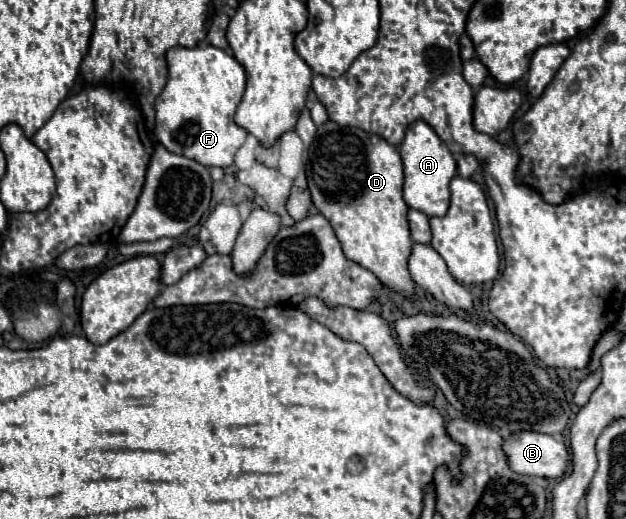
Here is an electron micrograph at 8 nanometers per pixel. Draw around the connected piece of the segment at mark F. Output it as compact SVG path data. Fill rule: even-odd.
M213 45L169 49L167 85L155 101L155 135L171 153L195 159L205 167L229 167L247 131L233 121L235 107L245 91L245 69L237 59Z

